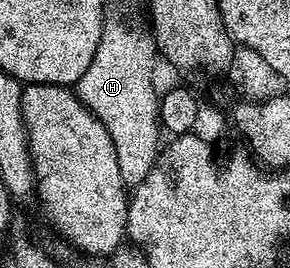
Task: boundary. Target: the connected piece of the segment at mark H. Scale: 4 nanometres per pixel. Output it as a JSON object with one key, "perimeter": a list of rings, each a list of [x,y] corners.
{"perimeter":[[[110,18],[101,28],[99,49],[95,49],[95,57],[91,57],[87,73],[83,73],[83,77],[75,85],[78,99],[92,115],[103,121],[103,129],[111,133],[111,141],[115,145],[115,157],[119,157],[119,173],[127,185],[142,183],[159,162],[163,131],[157,117],[159,90],[157,91],[156,85],[153,84],[153,55],[155,56],[153,36],[146,28],[144,31],[143,28],[136,27],[125,19]]]}

